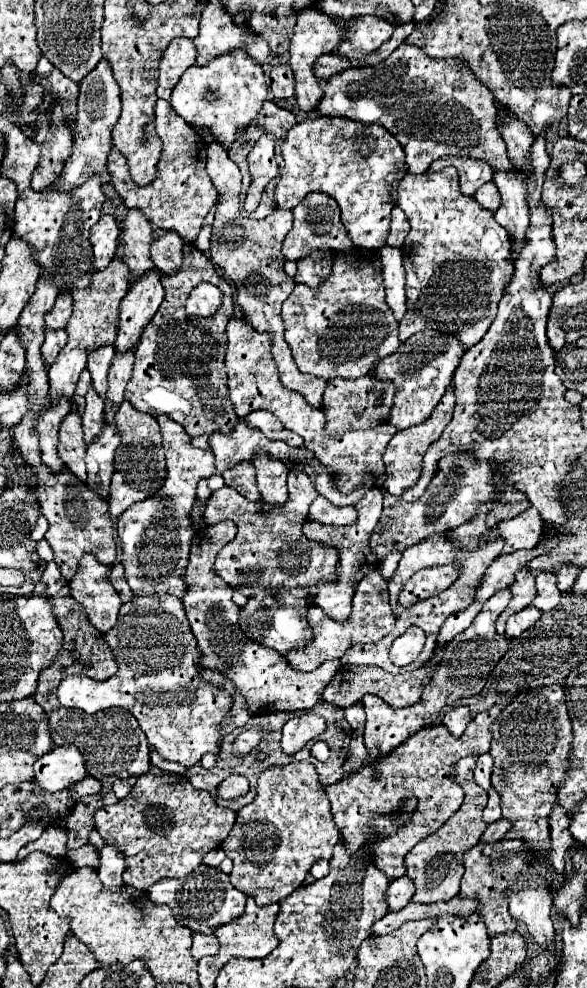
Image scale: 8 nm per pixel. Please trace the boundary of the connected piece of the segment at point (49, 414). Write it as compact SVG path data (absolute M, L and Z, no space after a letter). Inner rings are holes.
M60 398L60 404L56 406L48 404L48 408L36 420L36 430L40 434L41 459L50 468L50 472L64 470L64 462L60 462L60 456L56 454L56 442L58 442L60 422L68 412L70 412L68 400Z

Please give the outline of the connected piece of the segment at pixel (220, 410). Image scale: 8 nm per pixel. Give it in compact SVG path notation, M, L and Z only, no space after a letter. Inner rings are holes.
M184 244L182 266L176 274L160 274L166 290L164 302L152 322L144 328L142 340L136 346L136 364L132 380L126 386L126 400L140 412L150 416L168 414L174 422L184 426L188 436L210 436L214 432L230 434L238 416L228 400L228 376L224 370L226 354L226 324L234 314L234 290L216 272L214 264L194 246ZM200 282L216 284L222 294L222 306L212 318L188 318L184 322L172 320L172 312L184 312L188 294Z

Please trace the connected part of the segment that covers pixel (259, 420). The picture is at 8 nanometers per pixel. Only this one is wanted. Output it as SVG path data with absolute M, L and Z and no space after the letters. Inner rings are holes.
M254 410L252 414L246 416L246 422L248 422L248 426L256 426L270 440L284 440L288 446L294 446L294 448L304 446L302 438L298 434L286 430L284 426L280 426L280 420L268 410Z

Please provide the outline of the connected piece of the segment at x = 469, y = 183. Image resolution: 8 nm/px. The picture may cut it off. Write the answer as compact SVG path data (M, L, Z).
M446 156L436 162L432 162L430 170L438 172L446 166L454 166L460 176L460 192L466 196L474 196L474 192L484 186L488 180L492 180L492 168L484 160L474 160L474 158L462 158L462 156Z

